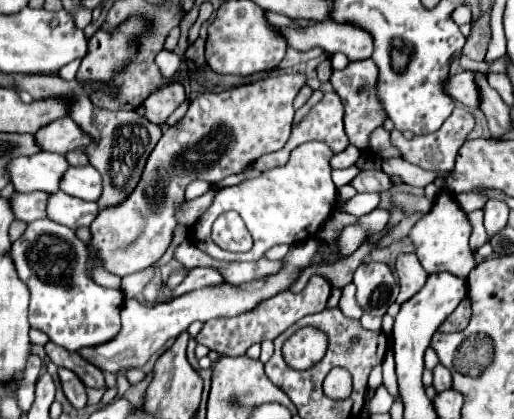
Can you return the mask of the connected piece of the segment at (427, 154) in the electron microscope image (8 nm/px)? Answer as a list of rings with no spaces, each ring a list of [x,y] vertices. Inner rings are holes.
[[[458,105],[458,107],[454,109],[454,113],[446,119],[446,123],[444,123],[436,133],[418,135],[418,137],[414,137],[414,139],[408,141],[408,139],[402,135],[402,131],[394,129],[394,131],[390,133],[390,139],[392,139],[392,145],[400,151],[400,157],[402,157],[402,159],[406,159],[406,161],[410,161],[410,163],[414,163],[414,165],[418,165],[418,167],[422,167],[422,169],[428,169],[428,171],[448,173],[448,171],[454,169],[454,159],[456,159],[456,155],[458,155],[458,149],[460,149],[460,145],[468,139],[468,135],[470,135],[472,129],[474,129],[474,117],[472,117],[472,113],[468,113],[462,105]]]

